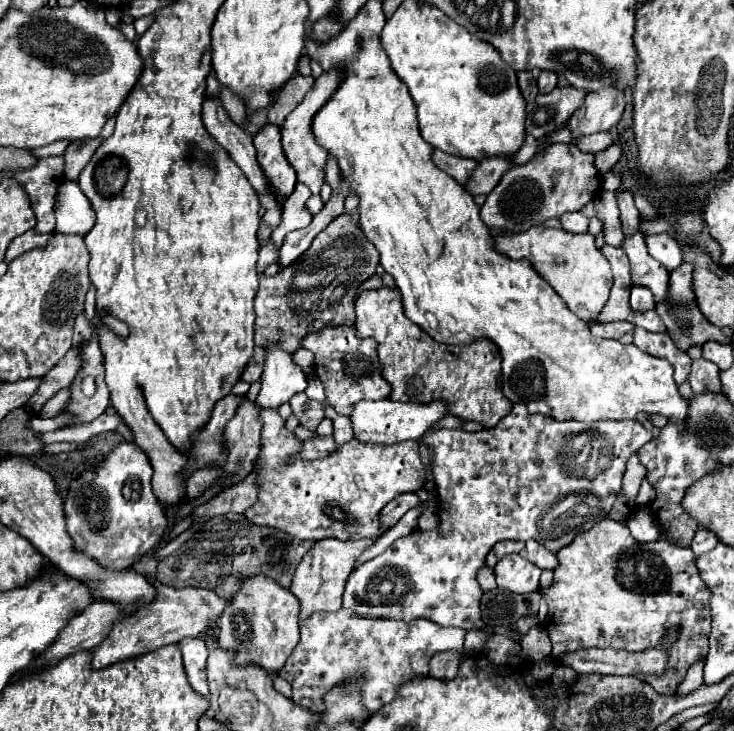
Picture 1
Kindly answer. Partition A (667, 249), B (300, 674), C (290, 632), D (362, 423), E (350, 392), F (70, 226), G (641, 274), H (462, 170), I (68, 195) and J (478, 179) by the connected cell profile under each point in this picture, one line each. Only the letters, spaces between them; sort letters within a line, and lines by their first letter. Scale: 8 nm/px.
A
B
C
D
E
F I
G
H
J

